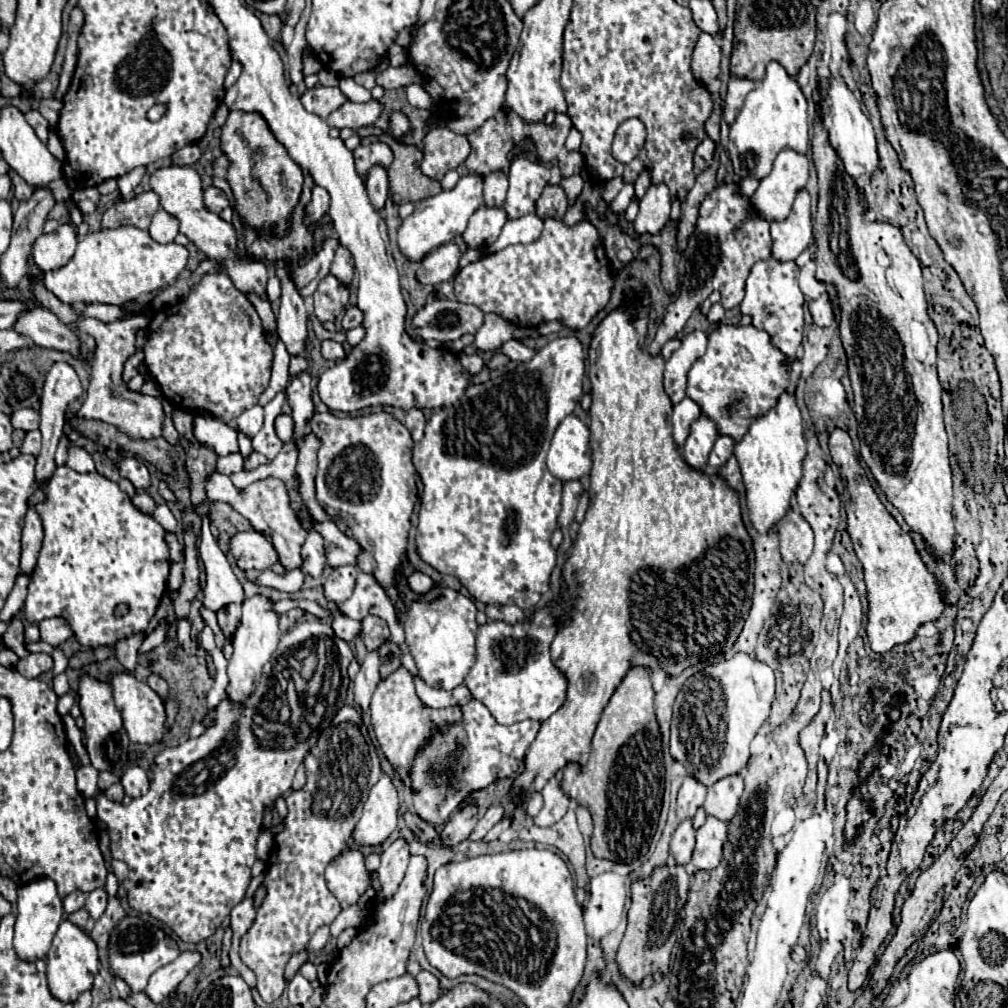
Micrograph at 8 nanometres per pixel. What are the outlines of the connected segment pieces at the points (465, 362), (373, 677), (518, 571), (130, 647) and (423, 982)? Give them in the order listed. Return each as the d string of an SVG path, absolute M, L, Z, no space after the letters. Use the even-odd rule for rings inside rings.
M456 352L462 368L466 368L466 372L470 374L478 374L484 368L484 360L480 354L464 354L464 352Z
M368 652L366 660L360 666L360 672L354 680L354 702L362 708L368 710L370 698L374 694L374 688L380 682L380 656L378 652Z
M568 334L568 336L556 338L550 344L546 344L542 348L542 352L538 352L530 362L518 364L518 368L514 372L508 372L506 376L494 378L494 380L484 382L484 384L468 386L464 396L456 402L454 420L444 420L444 414L442 414L442 420L440 420L440 412L434 414L432 416L434 420L430 418L428 426L424 428L424 438L420 442L416 442L414 448L412 448L414 468L418 470L418 474L422 478L422 484L424 484L424 490L422 490L422 496L420 496L420 522L418 522L418 532L416 532L416 552L434 570L438 570L442 574L454 574L460 580L460 584L466 586L468 592L478 602L484 602L484 604L518 604L524 612L532 612L534 606L538 604L540 596L548 590L550 572L556 566L556 550L550 544L550 536L558 528L562 482L548 472L546 454L548 454L550 440L552 440L552 434L554 434L556 426L568 414L572 414L576 402L582 396L582 376L584 376L584 350L582 350L582 342L578 340L578 336Z
M138 632L138 634L130 636L130 638L124 638L124 640L118 640L118 642L112 644L114 656L116 656L118 662L120 662L126 670L130 670L130 672L134 670L134 666L136 666L136 662L138 662L138 650L140 650L144 638L146 638L146 634L144 634L144 632Z
M420 970L416 976L418 986L420 986L420 1000L422 1004L430 1004L434 1000L438 1000L438 996L442 994L438 988L438 978L432 976L428 970Z

